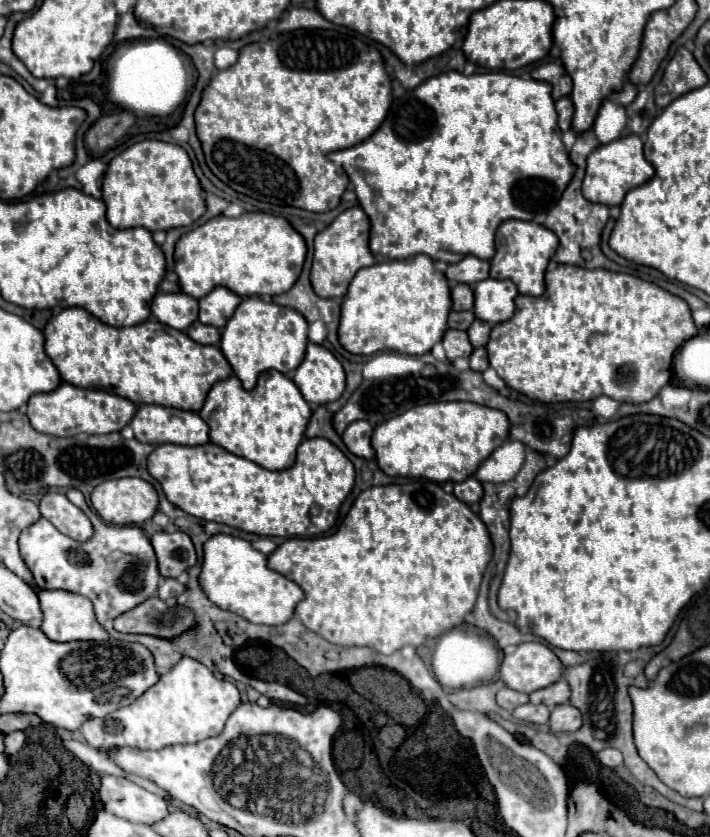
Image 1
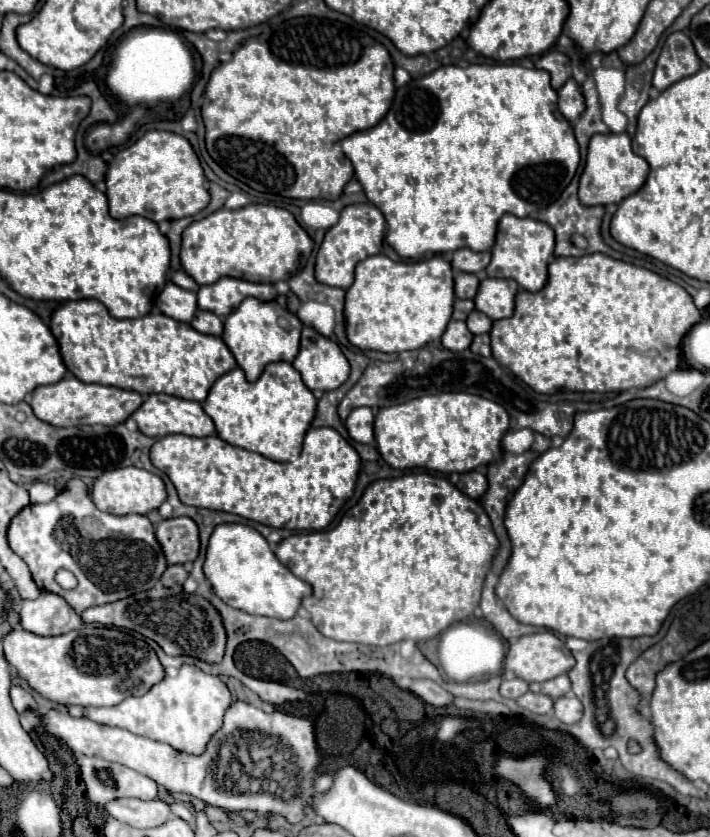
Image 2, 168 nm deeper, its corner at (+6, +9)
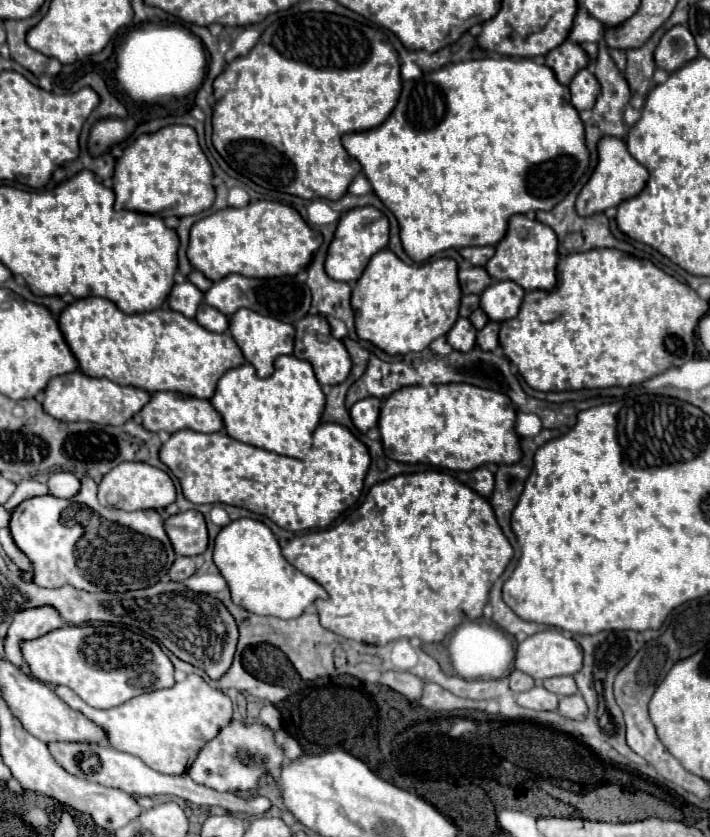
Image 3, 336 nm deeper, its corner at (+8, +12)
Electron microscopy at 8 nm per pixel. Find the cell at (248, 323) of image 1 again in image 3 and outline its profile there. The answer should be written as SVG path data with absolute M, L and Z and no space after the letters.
M238 309L230 317L230 333L234 341L240 345L240 351L244 353L244 359L254 365L258 377L268 377L272 373L272 363L278 355L290 355L294 349L294 327L274 319L260 315L252 309Z

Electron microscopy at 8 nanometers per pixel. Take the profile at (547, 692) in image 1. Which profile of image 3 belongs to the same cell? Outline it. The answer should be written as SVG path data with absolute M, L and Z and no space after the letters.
M550 677L550 679L542 681L542 687L548 689L548 691L552 691L552 693L556 693L558 697L578 693L574 677Z

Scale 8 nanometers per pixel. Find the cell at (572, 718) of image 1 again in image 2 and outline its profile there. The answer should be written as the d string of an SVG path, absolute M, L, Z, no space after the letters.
M562 696L554 702L554 716L564 724L574 724L582 718L582 702L576 696Z

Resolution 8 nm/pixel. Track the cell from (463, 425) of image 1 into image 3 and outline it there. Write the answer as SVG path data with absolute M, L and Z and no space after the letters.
M466 383L456 385L428 385L428 387L402 387L382 401L378 429L384 453L400 463L426 463L450 471L472 471L484 463L510 465L520 461L520 437L514 433L516 409L512 401L496 391L480 389Z

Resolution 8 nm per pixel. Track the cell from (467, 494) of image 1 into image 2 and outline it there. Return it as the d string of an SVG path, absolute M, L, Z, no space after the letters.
M474 470L474 472L466 472L460 476L460 482L458 482L458 488L462 492L466 492L470 498L478 500L484 496L484 492L488 490L488 480L482 472Z

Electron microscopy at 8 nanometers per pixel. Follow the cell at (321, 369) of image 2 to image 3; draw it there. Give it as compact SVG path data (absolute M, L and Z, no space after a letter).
M308 315L296 323L296 341L294 341L294 355L298 359L304 359L312 365L314 375L320 385L338 385L342 383L350 373L350 355L342 341L332 337L328 321L324 315Z

